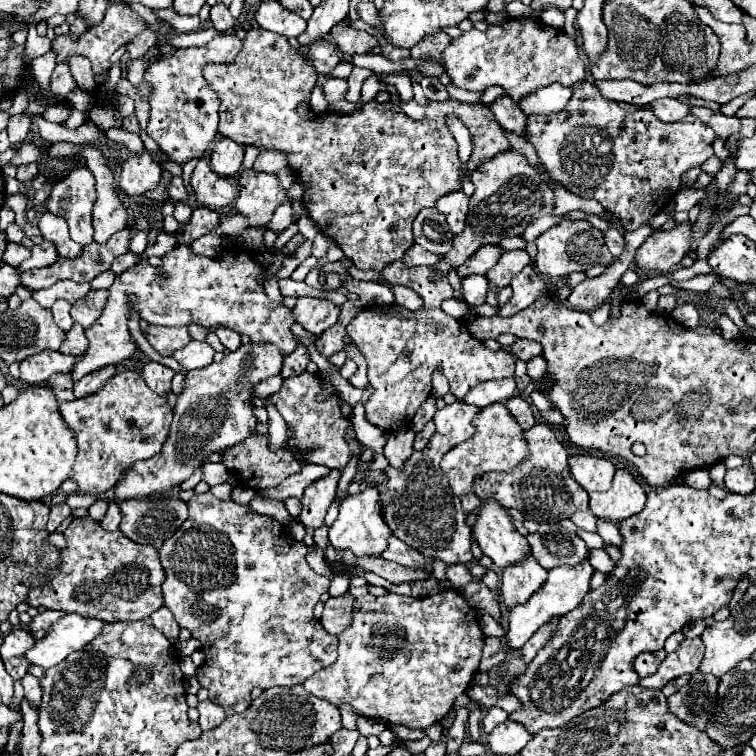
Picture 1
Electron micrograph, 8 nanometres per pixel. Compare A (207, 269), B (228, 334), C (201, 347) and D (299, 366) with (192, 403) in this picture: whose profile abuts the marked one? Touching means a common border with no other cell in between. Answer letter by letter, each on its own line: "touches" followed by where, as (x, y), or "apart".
A: touches (272, 344)
B: touches (236, 349)
C: touches (201, 367)
D: touches (281, 366)

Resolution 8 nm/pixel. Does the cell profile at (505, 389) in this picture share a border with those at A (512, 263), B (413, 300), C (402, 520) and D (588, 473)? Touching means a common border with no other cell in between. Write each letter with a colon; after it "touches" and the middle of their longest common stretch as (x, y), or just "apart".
A: apart
B: apart
C: touches (471, 404)
D: apart

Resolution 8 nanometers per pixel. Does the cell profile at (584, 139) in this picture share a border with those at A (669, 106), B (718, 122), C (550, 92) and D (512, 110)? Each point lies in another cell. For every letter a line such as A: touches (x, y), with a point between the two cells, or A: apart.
A: touches (668, 122)
B: touches (705, 123)
C: touches (556, 111)
D: touches (524, 125)

